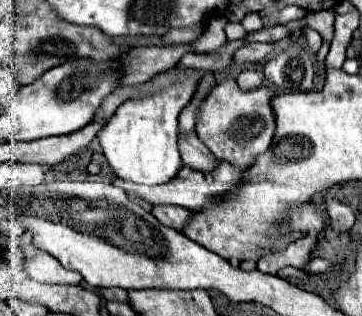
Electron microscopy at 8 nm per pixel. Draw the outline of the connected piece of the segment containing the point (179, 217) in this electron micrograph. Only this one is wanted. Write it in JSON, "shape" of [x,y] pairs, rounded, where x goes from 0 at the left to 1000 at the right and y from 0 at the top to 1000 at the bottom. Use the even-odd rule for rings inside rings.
{"shape":[[[428,649],[417,674],[434,687],[434,699],[445,699],[450,712],[478,718],[489,731],[506,725],[506,712],[517,706],[517,693],[528,680],[517,661],[500,661],[489,649]]]}

